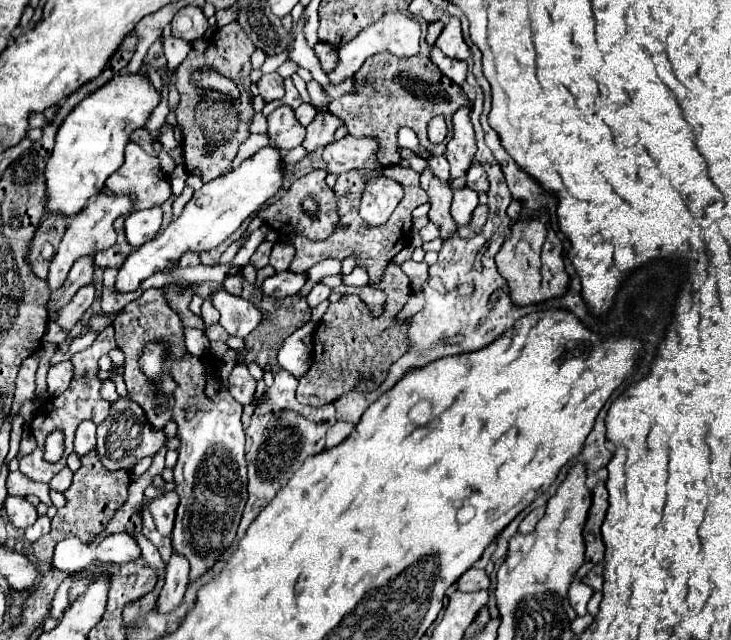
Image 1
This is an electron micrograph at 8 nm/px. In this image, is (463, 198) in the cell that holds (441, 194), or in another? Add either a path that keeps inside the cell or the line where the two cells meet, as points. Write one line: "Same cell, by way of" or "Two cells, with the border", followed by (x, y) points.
Two cells, with the border (453, 193), (450, 215), (452, 216), (452, 219), (454, 220), (454, 223), (456, 224), (456, 227), (458, 229)

